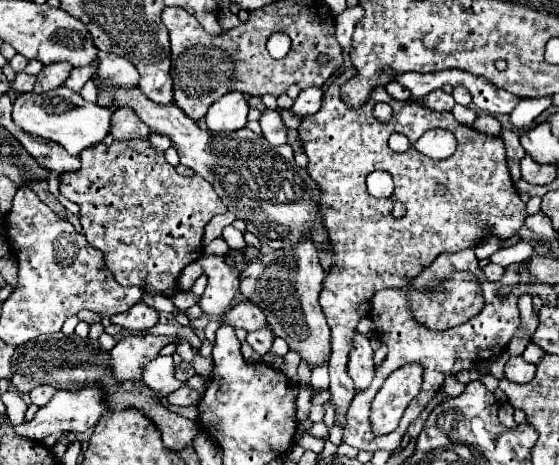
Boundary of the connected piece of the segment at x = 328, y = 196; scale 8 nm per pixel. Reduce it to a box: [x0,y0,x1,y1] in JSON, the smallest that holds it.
[299,67,527,427]

